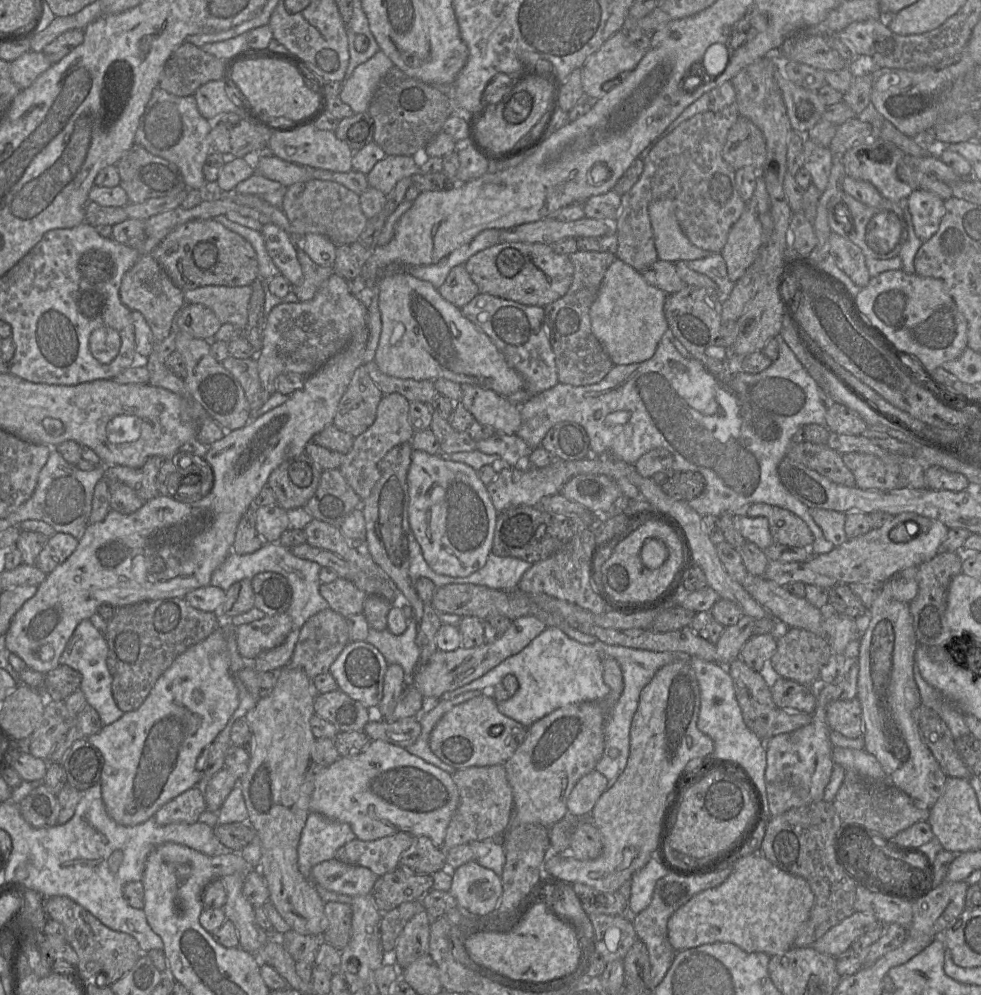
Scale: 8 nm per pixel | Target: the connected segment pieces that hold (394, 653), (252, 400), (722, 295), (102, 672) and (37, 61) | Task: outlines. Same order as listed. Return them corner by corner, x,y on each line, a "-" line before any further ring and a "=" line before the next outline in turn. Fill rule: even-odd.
413,619
401,635
394,635
388,629
378,631
369,628
366,639
381,652
389,665
397,664
403,668
405,686
412,685
412,674
419,664
416,636
416,620
=
228,357
221,364
241,385
250,411
257,412
268,401
271,394
261,384
256,357
248,359
=
711,253
710,256
705,258
687,261
687,267
707,276
716,283
718,286
718,299
721,302
731,294
735,283
729,279
725,261
720,253
=
85,619
75,628
68,640
59,663
79,671
82,675
80,690
99,714
102,725
107,726
120,719
124,712
116,705
112,695
113,676
107,669
108,645
104,635
97,630
89,619
=
29,51
10,63
10,74
19,88
25,89
52,64
43,52

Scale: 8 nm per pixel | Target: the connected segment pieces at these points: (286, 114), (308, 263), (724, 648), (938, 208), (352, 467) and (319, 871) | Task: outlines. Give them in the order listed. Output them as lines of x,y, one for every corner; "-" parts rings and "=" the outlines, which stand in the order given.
240,61
233,67
231,78
252,112
264,121
298,121
310,115
318,104
317,95
305,87
295,68
284,61
=
297,250
297,258
303,272
300,284
291,287
291,291
297,296
299,302
311,300
323,283
334,274
332,267
322,267
315,264
302,250
=
742,615
741,619
732,626
725,627
718,642
715,644
717,662
729,665
739,657
744,644
753,636
754,618
=
918,188
908,196
907,205
917,237
922,242
929,240
938,230
945,214
944,201
=
399,393
384,394
378,404
375,421
365,432
354,438
351,450
339,467
349,485
363,501
371,494
382,475
378,467
379,461
393,447
410,442
416,432
409,421
409,404
410,401
=
333,858
315,865
310,881
329,891
355,897
371,894
378,877
367,867

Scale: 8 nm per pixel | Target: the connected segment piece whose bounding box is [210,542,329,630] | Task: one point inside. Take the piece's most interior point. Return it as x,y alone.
303,575

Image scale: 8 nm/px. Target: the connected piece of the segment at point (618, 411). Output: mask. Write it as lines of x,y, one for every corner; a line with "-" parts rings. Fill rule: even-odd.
667,330
650,359
635,364
613,366
596,384
572,386
559,382
531,397
520,406
521,425
515,434
534,449
541,446
546,433
556,424
563,421
575,422
587,432
590,456
598,457
605,452
611,452
630,465
634,465
642,455
653,449
666,449
673,455
674,473
667,476
661,485
662,491
676,500
689,501
689,507
701,517
735,515
744,505
768,504
791,512
808,526
814,537
809,548
812,555
826,554
833,550
835,546
825,539
821,529
813,521
810,509
788,493
778,474
778,466
792,445
793,435
805,425
825,426
826,412
833,402
779,335
778,358
767,369
758,374
738,372
725,386
721,385
700,361
683,358
670,341
674,338
672,332
-
761,418
767,418
779,427
776,439
764,439
755,431
755,419

